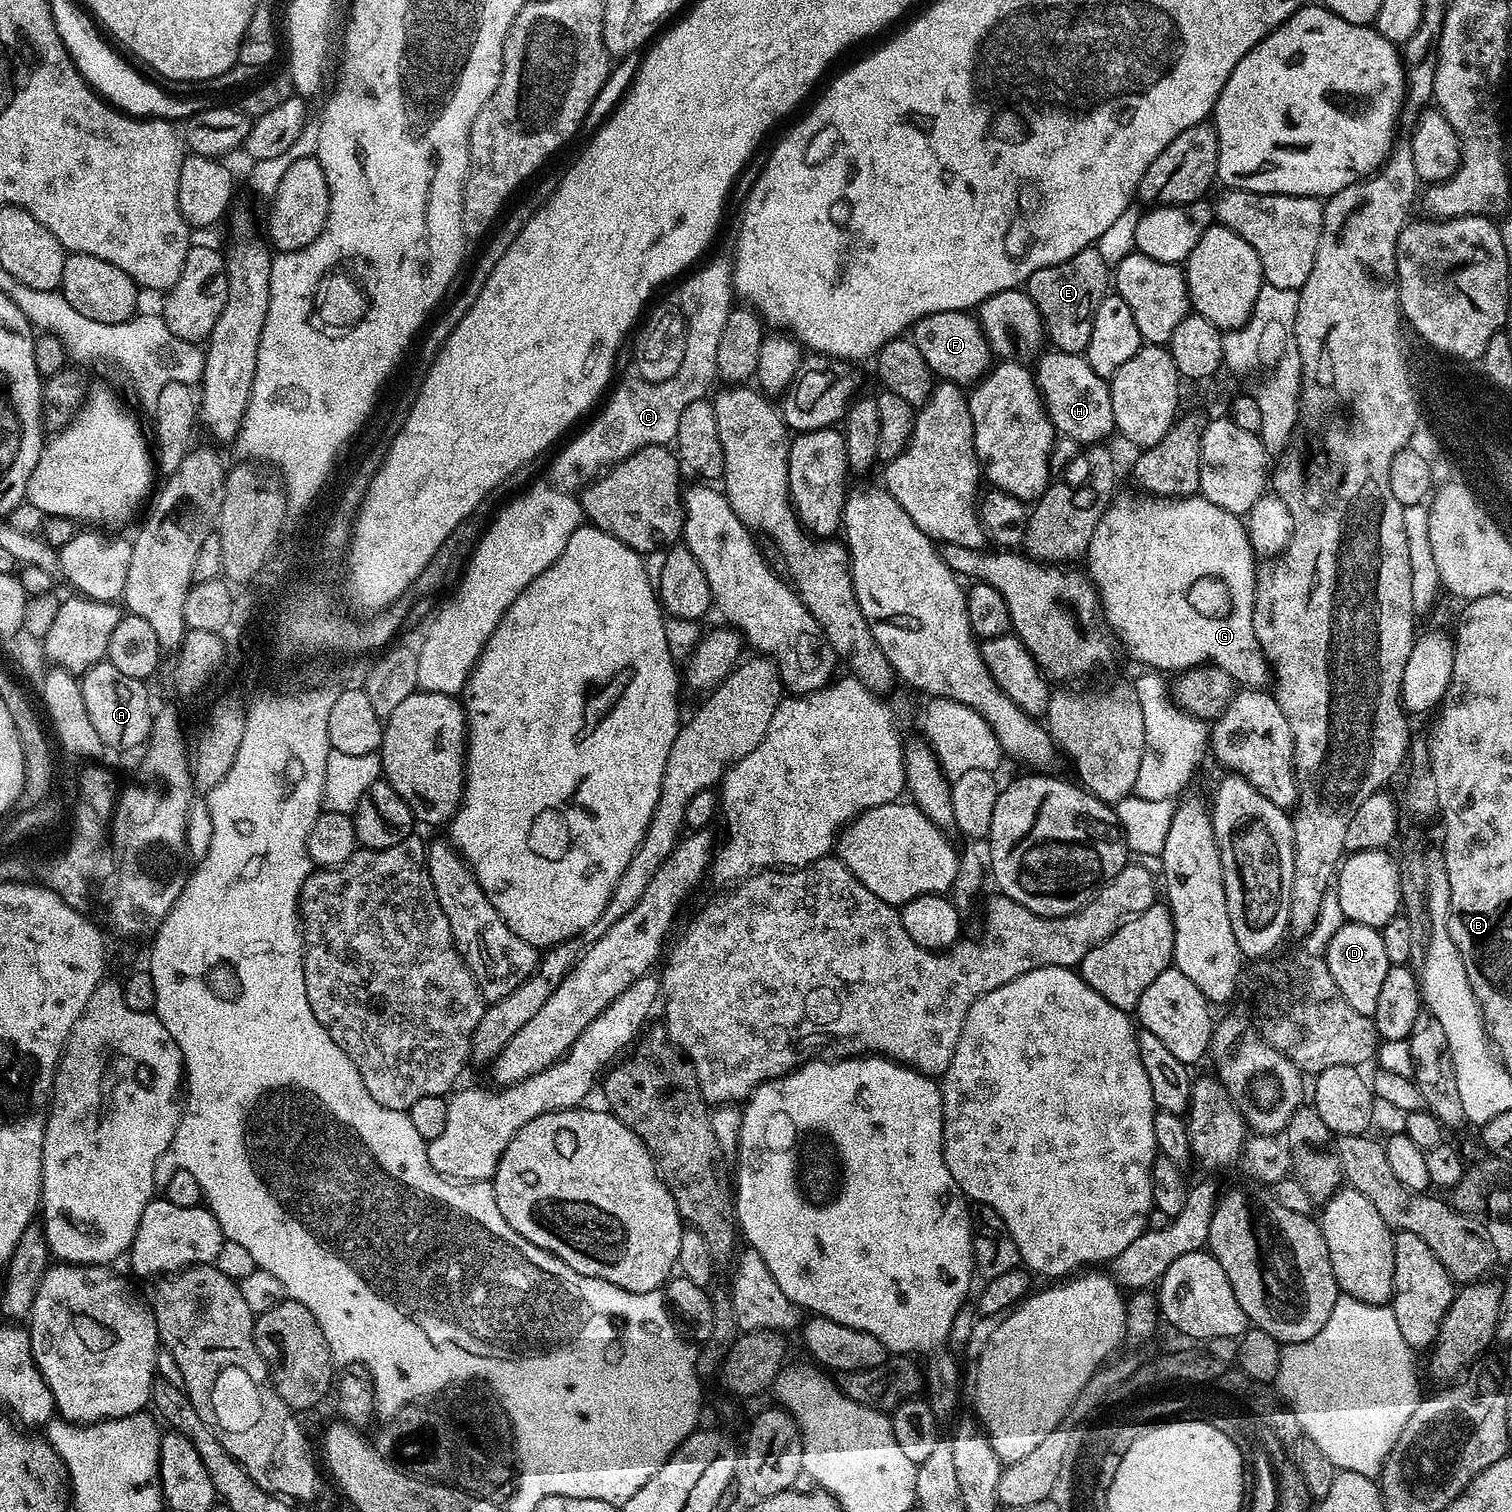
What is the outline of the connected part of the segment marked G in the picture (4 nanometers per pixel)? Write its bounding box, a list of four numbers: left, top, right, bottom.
[1086,496,1270,689]

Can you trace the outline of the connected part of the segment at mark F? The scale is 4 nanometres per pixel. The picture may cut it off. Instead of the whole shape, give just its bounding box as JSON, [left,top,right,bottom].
[910,310,994,386]

